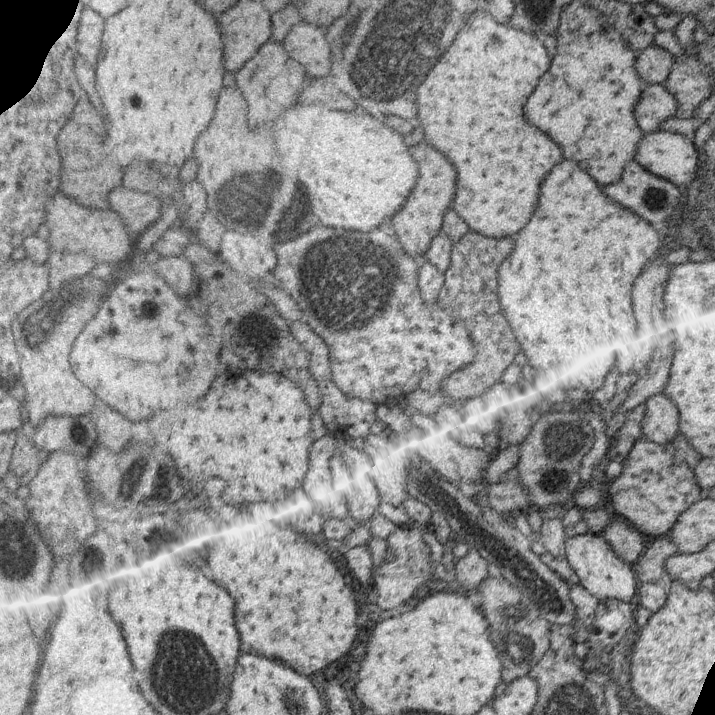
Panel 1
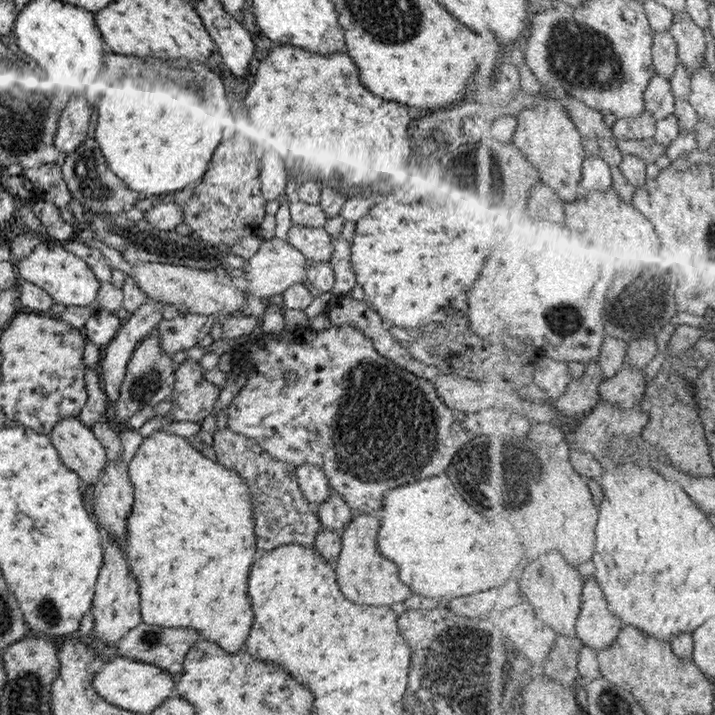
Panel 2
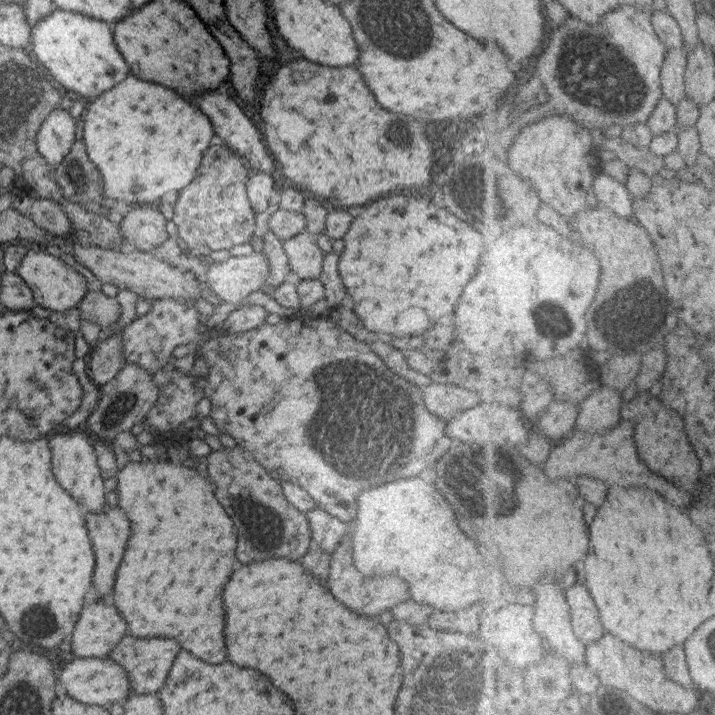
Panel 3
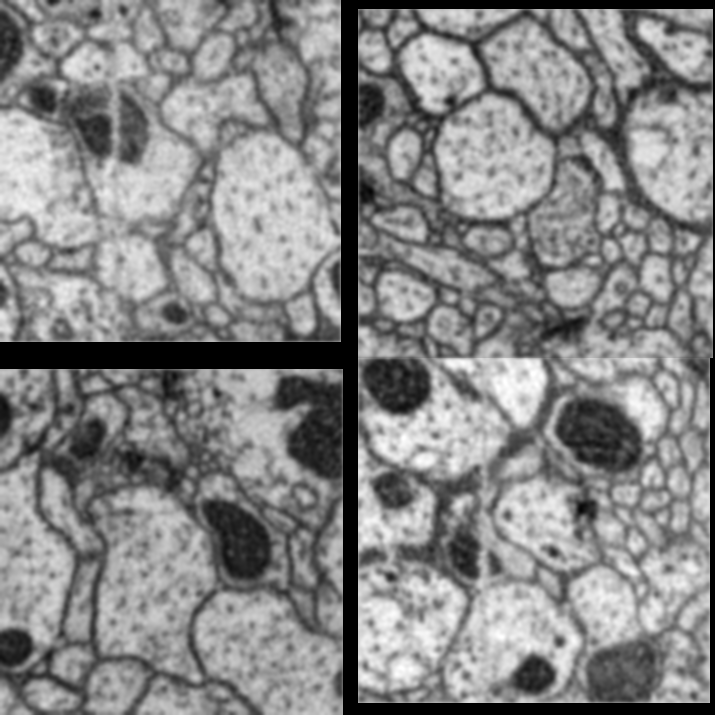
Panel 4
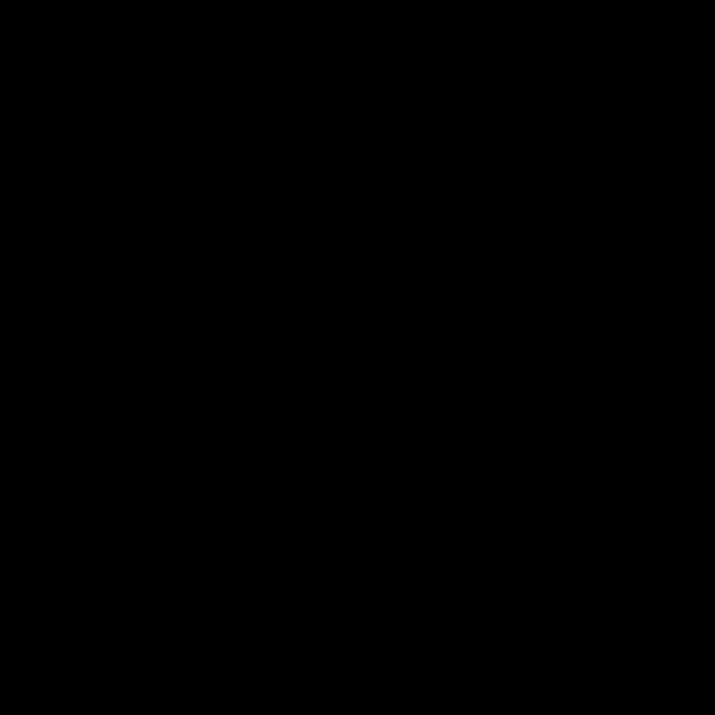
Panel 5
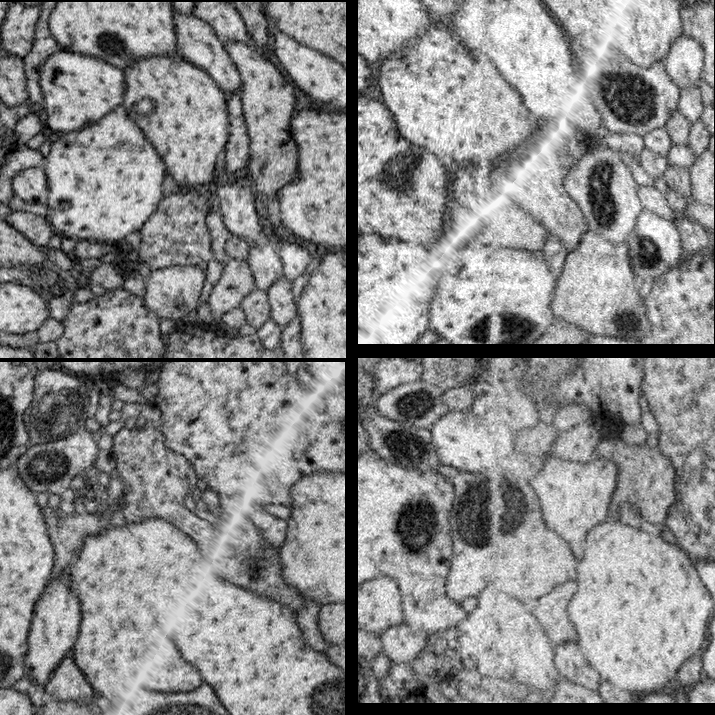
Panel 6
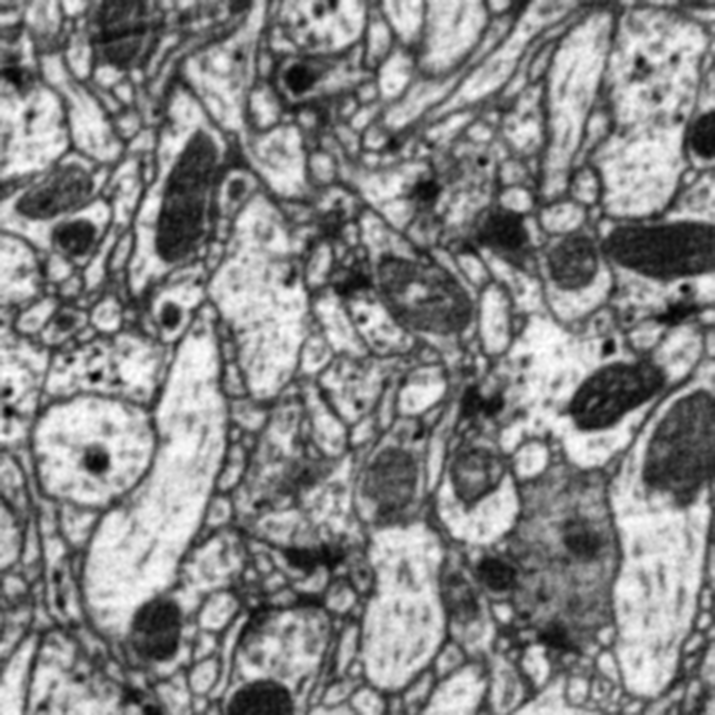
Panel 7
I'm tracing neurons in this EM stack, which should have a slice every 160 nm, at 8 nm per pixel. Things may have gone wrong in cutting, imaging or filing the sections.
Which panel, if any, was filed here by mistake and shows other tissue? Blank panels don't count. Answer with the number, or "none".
7

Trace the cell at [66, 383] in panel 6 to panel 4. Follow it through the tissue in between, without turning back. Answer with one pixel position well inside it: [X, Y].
[70, 406]

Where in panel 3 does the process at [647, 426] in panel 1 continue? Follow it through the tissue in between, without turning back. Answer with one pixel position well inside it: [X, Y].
[73, 462]

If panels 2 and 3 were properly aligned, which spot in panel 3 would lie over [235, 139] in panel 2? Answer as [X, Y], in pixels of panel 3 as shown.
[228, 142]

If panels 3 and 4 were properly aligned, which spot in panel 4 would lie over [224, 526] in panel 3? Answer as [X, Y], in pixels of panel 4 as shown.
[209, 537]

